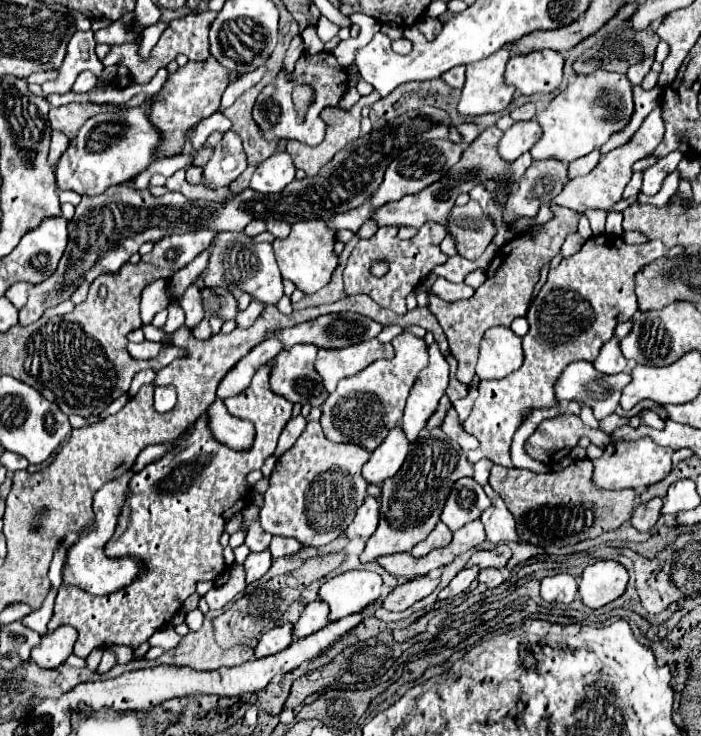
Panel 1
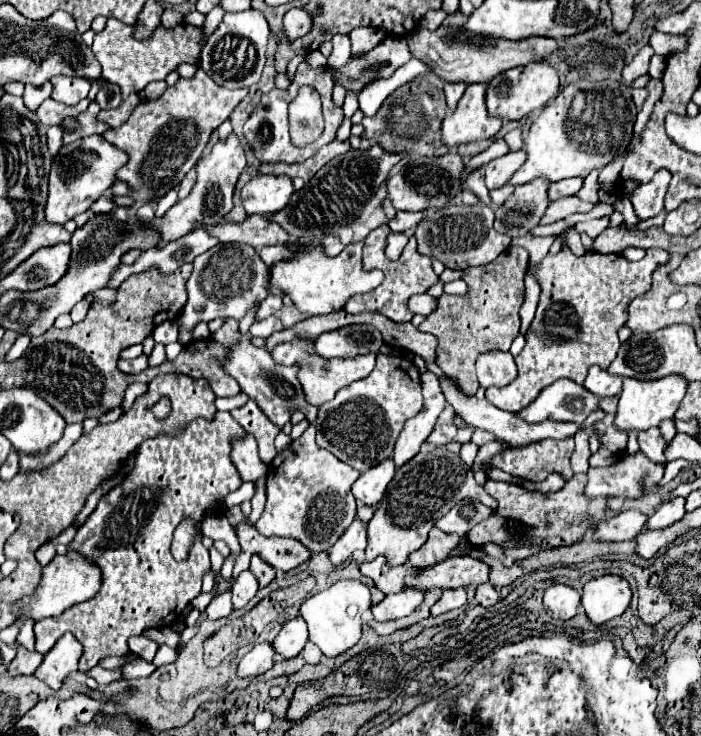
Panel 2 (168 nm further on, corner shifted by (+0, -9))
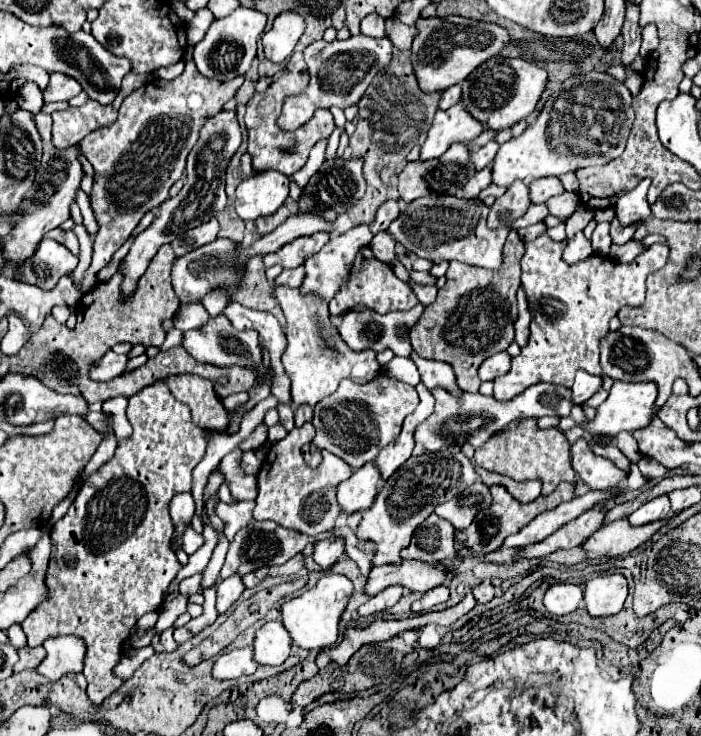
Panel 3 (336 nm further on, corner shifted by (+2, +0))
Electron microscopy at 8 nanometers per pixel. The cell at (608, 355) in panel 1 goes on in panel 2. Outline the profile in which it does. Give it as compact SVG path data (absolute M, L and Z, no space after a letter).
M591 367L583 387L599 397L613 397L621 393L621 379L607 375L607 371L599 371L599 367Z

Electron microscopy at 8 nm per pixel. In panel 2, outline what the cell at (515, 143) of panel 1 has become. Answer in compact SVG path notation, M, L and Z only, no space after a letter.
M523 149L515 153L507 153L503 157L493 159L487 163L487 173L485 173L485 185L487 189L499 189L507 183L507 179L513 175L515 169L523 165Z

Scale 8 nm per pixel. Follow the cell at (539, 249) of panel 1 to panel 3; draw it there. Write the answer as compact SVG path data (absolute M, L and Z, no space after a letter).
M515 230L509 232L503 246L503 264L499 270L451 262L447 270L447 284L439 290L437 300L425 308L409 338L413 350L421 358L443 360L455 368L457 384L465 392L477 392L481 380L477 368L491 354L505 350L513 342L513 324L517 320L515 292L521 286L521 258L525 244Z

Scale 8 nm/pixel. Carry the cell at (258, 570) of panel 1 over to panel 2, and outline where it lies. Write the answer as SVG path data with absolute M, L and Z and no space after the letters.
M243 571L243 573L237 577L237 581L235 581L233 589L231 589L233 609L245 607L247 601L249 601L251 597L255 597L255 593L257 593L257 579L255 579L255 575L253 575L251 571Z

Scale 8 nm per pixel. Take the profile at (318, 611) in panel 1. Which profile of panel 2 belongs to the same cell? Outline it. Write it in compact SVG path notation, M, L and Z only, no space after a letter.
M295 617L283 625L279 635L273 639L271 647L275 649L275 653L283 655L283 659L293 659L301 653L305 643L307 643L307 625L303 623L303 619Z

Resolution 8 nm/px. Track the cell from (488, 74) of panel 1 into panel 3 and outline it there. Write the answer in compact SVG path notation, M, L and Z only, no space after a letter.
M457 102L445 112L437 110L429 136L421 146L419 158L421 160L439 158L453 142L469 142L477 138L483 130L485 126L481 126L481 122L477 122L469 112L465 112L463 102Z

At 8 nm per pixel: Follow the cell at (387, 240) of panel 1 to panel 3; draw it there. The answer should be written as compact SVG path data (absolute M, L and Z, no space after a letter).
M365 246L359 250L357 258L355 258L355 264L353 264L353 274L349 278L349 284L345 284L337 294L335 298L329 302L329 312L331 316L341 316L345 314L347 310L351 310L353 306L357 304L365 304L369 306L371 310L379 312L379 314L387 314L387 312L393 312L393 310L411 310L415 304L417 304L417 296L411 288L409 282L403 282L395 276L393 268L377 258L373 258L373 252Z

